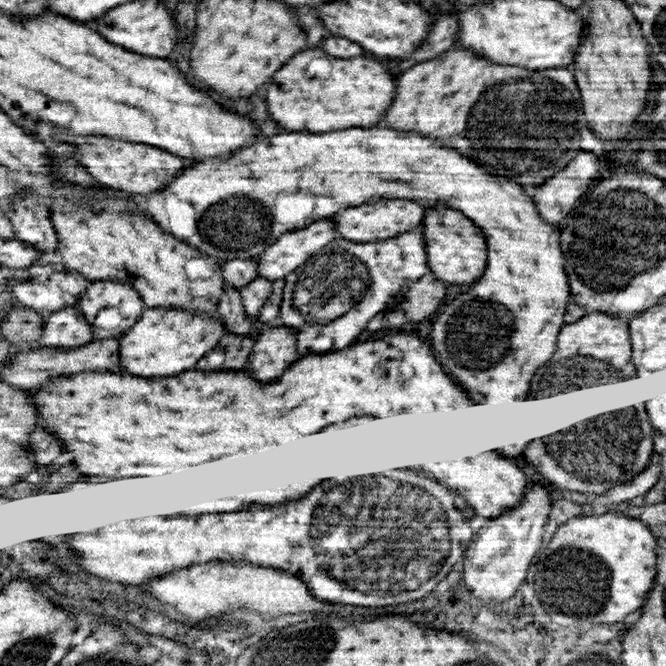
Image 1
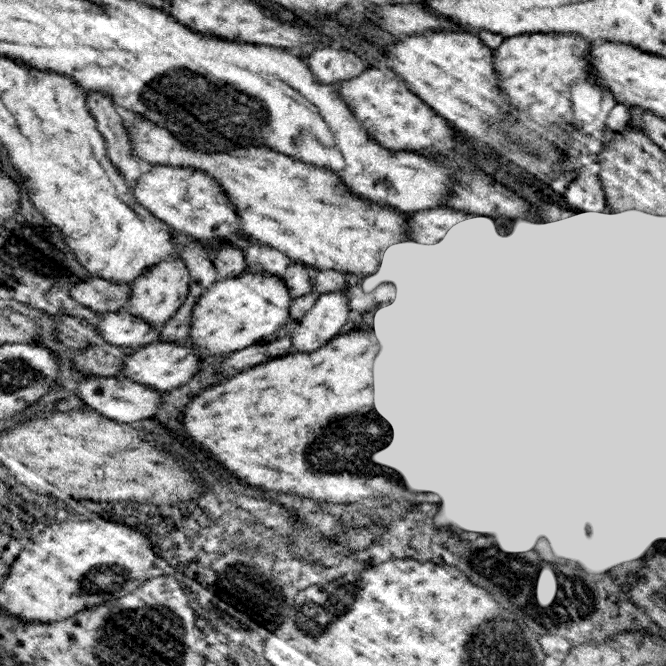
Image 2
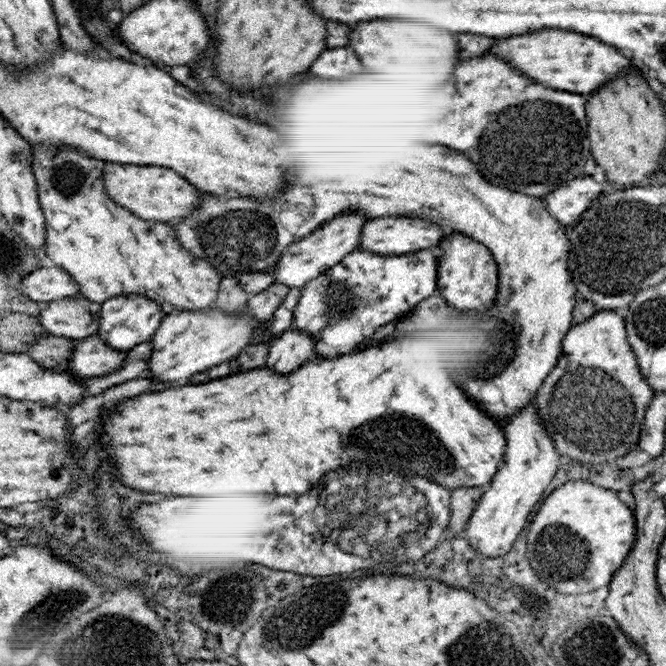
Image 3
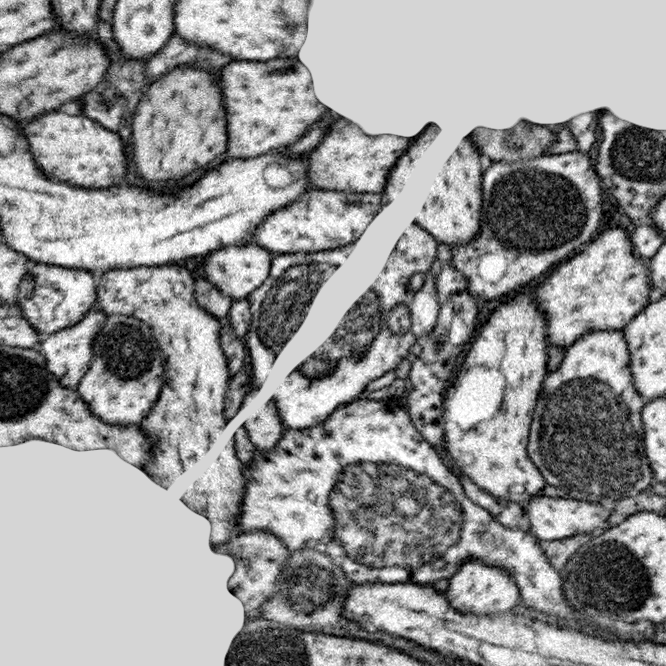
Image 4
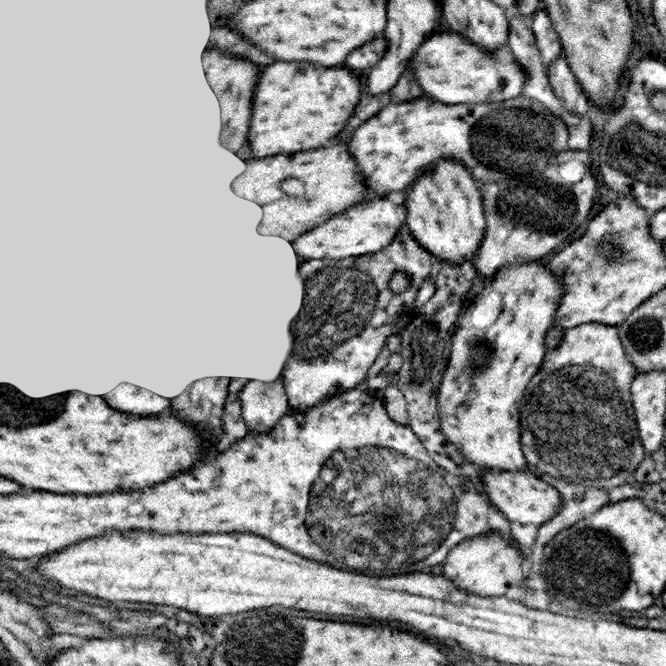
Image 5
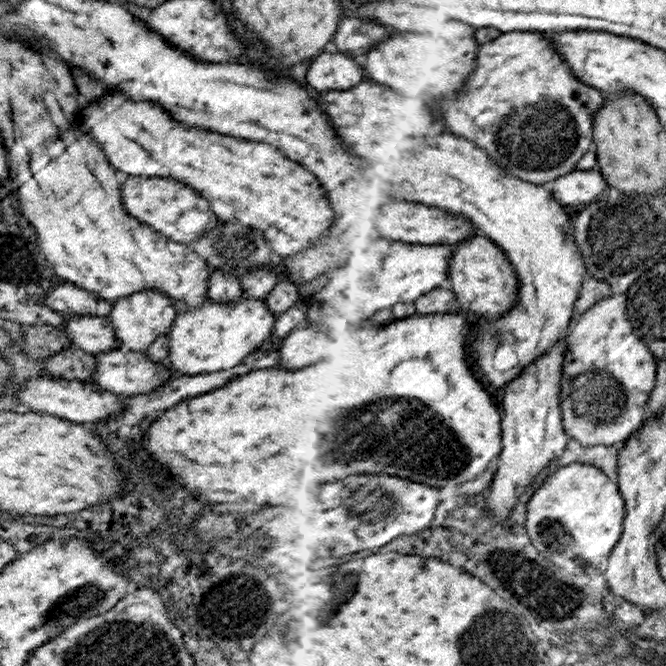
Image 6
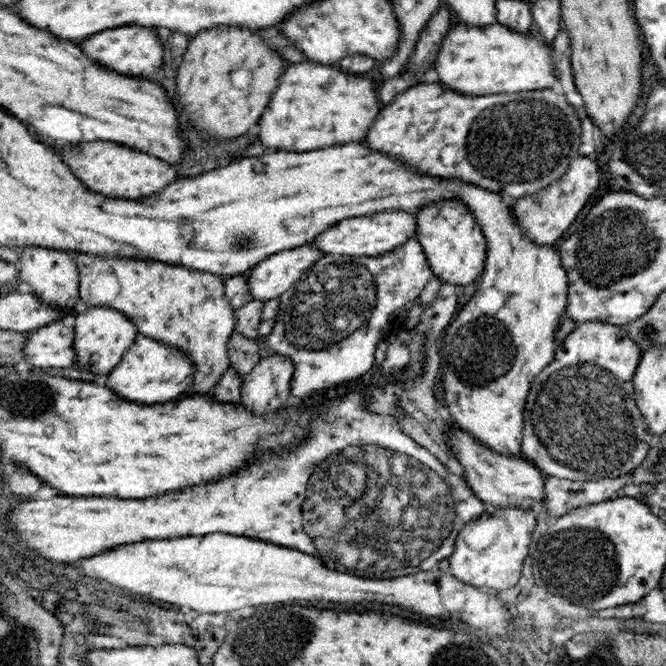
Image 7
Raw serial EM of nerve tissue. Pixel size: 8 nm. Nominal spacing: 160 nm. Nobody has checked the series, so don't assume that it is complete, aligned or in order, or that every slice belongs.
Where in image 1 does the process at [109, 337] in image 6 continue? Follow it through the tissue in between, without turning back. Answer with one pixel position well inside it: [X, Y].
[45, 288]

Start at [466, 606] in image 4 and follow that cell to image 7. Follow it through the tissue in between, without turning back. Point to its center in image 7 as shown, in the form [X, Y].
[490, 551]

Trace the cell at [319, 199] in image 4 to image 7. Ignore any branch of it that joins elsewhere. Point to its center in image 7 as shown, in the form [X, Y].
[369, 236]

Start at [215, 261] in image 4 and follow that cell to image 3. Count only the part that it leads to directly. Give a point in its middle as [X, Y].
[305, 260]

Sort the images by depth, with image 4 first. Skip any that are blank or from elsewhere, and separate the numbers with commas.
4, 5, 7, 1, 3, 6, 2

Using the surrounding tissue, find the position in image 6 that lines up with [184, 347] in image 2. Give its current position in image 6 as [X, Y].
[182, 356]

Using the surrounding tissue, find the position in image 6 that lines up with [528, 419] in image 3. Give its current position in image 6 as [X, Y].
[530, 410]

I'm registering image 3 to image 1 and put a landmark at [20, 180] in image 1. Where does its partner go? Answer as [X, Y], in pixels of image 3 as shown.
[25, 201]

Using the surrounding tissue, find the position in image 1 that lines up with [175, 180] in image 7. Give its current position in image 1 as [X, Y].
[171, 162]

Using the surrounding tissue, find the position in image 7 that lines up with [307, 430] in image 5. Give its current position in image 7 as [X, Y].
[307, 430]

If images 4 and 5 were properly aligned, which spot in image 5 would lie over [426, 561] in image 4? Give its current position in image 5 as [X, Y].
[413, 552]

